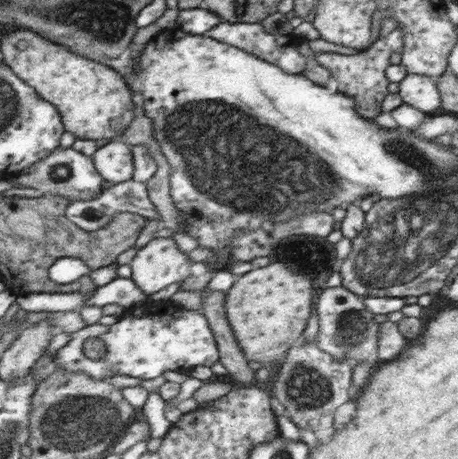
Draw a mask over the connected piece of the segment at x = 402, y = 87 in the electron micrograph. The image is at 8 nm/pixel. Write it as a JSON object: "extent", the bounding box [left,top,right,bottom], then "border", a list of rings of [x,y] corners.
{"extent":[397,74,440,116],"border":[[[406,74],[398,82],[397,94],[403,103],[428,116],[439,112],[440,93],[436,86],[436,78]]]}

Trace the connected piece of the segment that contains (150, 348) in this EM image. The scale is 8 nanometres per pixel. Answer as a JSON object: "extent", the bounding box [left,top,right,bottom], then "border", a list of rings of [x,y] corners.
{"extent":[56,310,221,380],"border":[[[179,310],[169,314],[149,314],[141,318],[129,315],[111,326],[88,325],[71,334],[69,342],[56,353],[58,369],[69,374],[85,372],[99,380],[111,376],[132,376],[141,380],[153,380],[167,370],[215,366],[221,358],[219,344],[208,317],[198,310]]]}

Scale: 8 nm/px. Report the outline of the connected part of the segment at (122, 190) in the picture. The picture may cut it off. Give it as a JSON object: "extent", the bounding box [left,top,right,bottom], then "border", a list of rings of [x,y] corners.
{"extent":[66,179,163,231],"border":[[[135,179],[109,185],[108,188],[103,189],[102,193],[96,199],[72,202],[66,208],[66,218],[83,230],[92,231],[107,226],[113,220],[113,216],[121,214],[121,212],[133,212],[139,214],[139,216],[145,216],[145,218],[163,223],[161,212],[150,198],[147,183],[139,182]]]}

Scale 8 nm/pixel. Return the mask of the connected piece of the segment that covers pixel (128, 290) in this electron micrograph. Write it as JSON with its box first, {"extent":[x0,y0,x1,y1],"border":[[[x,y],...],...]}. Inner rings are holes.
{"extent":[86,278,148,309],"border":[[[117,278],[105,286],[98,287],[95,295],[87,301],[86,306],[107,306],[118,304],[125,309],[131,309],[139,302],[148,300],[148,294],[143,292],[132,278]]]}

